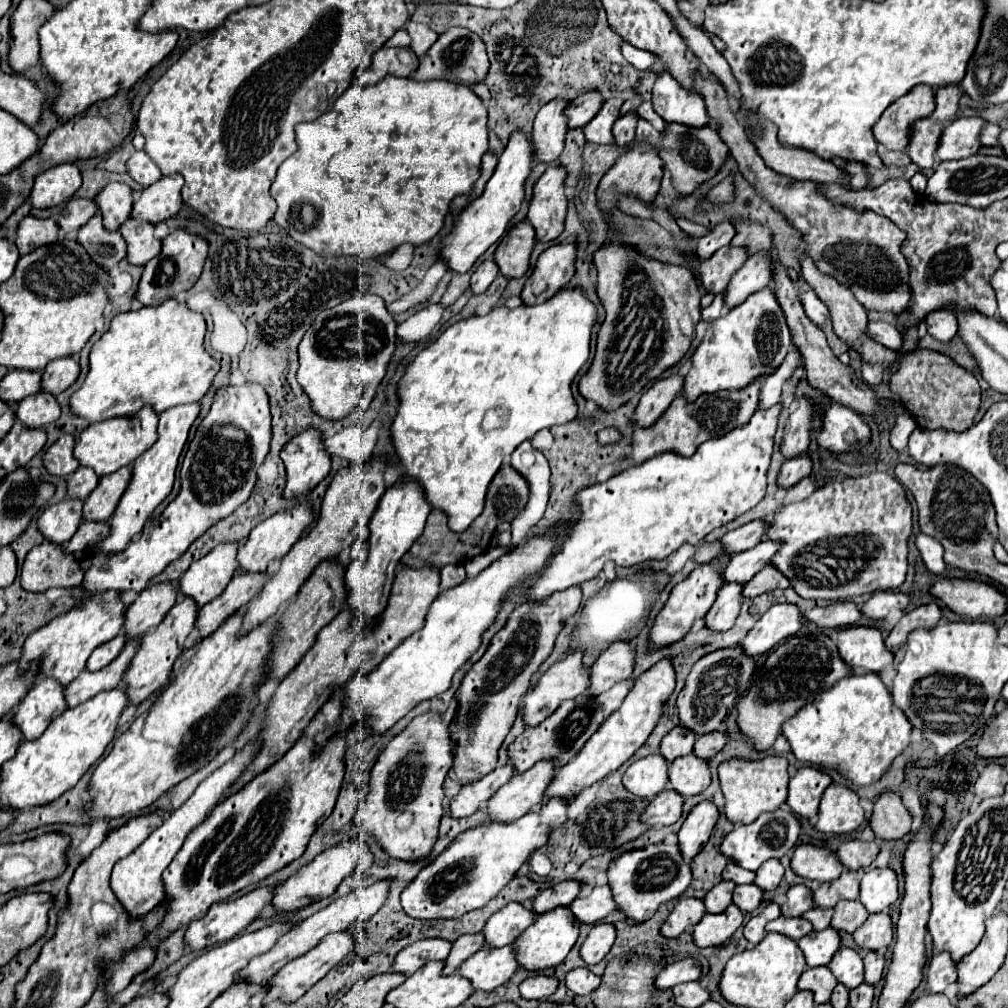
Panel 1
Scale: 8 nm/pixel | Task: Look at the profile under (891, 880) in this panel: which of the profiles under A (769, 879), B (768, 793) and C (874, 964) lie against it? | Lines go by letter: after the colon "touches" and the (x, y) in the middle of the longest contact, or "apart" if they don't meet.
A: apart
B: apart
C: apart

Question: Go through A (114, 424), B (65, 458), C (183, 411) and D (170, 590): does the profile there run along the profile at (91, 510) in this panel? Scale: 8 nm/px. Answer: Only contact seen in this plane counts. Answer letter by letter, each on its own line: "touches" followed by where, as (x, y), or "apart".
A: touches (117, 471)
B: apart
C: touches (122, 494)
D: apart

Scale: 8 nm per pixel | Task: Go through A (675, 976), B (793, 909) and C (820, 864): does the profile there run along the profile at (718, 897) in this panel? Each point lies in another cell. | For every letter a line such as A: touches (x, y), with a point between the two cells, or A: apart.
A: apart
B: apart
C: apart

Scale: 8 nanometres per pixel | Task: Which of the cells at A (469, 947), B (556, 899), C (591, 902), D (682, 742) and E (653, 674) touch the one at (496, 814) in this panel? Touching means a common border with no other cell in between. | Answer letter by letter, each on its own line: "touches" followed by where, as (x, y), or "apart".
A: apart
B: apart
C: apart
D: apart
E: touches (549, 783)

